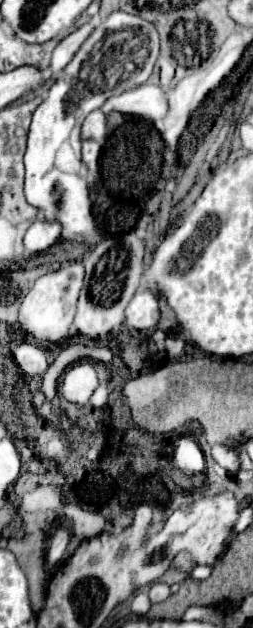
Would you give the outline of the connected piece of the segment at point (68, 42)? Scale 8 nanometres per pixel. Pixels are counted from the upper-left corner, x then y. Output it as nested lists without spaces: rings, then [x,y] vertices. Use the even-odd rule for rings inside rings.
[[[86,23],[86,25],[78,27],[74,33],[70,33],[68,37],[64,37],[64,39],[56,45],[56,49],[54,49],[54,53],[52,53],[52,61],[50,61],[50,69],[52,69],[54,75],[60,73],[60,71],[70,63],[70,57],[74,57],[74,53],[80,49],[82,41],[86,41],[86,37],[92,33],[92,29],[94,29],[94,27],[92,27],[90,23]]]

